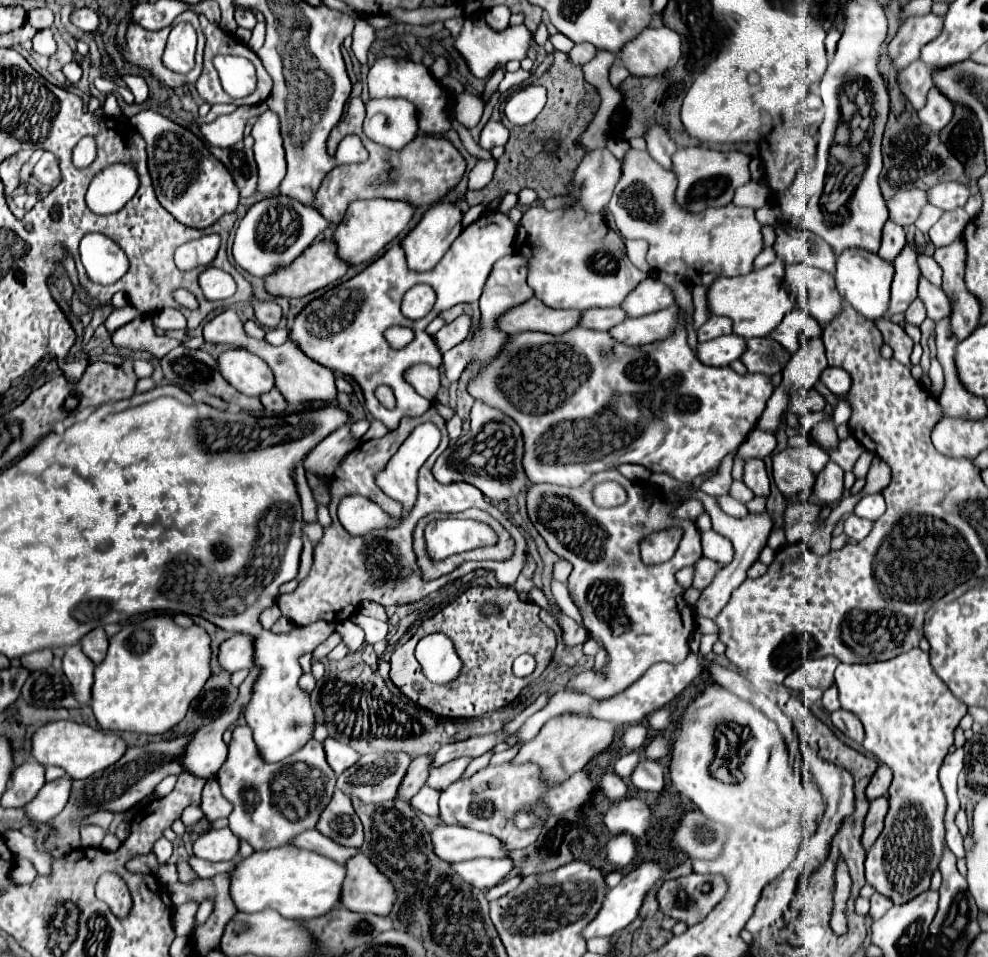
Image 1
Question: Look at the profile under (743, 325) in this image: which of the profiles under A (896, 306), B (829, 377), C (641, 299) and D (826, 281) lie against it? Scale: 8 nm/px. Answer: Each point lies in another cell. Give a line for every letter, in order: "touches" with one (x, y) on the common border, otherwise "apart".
A: apart
B: apart
C: apart
D: touches (789, 288)

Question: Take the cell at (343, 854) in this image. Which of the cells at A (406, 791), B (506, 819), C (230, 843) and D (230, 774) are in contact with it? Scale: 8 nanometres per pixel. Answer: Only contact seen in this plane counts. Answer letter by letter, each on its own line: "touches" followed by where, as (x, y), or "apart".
A: apart
B: apart
C: apart
D: touches (302, 832)

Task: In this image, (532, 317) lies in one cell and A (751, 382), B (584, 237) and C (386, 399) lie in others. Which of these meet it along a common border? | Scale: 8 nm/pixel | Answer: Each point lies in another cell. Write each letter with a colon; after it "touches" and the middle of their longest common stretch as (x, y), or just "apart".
A: touches (544, 332)
B: touches (556, 308)
C: apart

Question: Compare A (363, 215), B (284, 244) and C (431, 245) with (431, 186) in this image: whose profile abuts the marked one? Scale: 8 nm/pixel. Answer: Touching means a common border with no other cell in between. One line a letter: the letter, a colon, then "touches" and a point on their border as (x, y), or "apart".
A: touches (375, 198)
B: touches (321, 215)
C: touches (437, 202)

